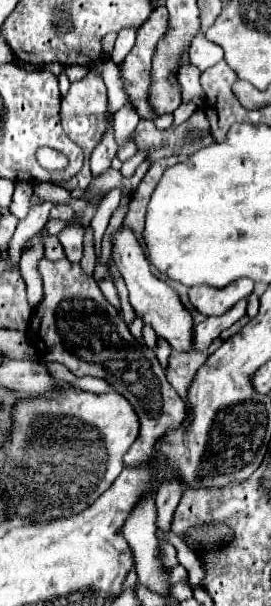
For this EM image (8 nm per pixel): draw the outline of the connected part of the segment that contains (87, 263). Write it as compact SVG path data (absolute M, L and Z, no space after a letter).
M88 229L84 233L84 257L81 259L81 267L88 273L92 275L94 269L94 245L92 245L92 229Z

